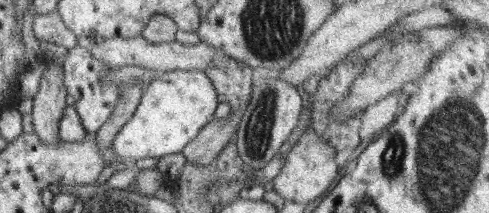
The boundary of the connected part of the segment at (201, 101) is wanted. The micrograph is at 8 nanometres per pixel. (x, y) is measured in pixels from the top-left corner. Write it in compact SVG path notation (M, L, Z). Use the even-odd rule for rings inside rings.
M176 69L158 73L143 90L142 98L134 114L118 129L118 133L112 141L112 150L120 160L124 158L134 158L134 160L143 158L159 159L165 154L182 152L184 147L196 138L198 131L214 119L213 116L219 103L218 92L214 88L212 80L202 70Z

